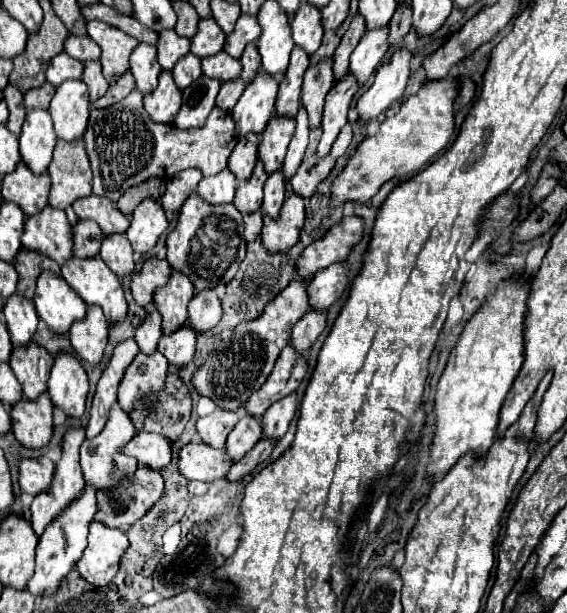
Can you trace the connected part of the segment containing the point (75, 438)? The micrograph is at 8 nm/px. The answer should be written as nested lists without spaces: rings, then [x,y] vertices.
[[[69,430],[63,438],[63,458],[55,468],[55,480],[51,492],[43,492],[33,498],[31,526],[37,536],[71,504],[85,488],[85,480],[79,466],[79,446],[85,440],[85,430]]]

